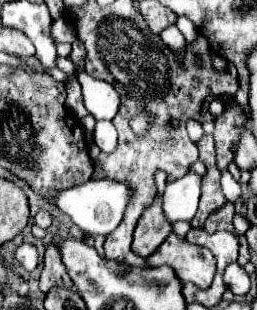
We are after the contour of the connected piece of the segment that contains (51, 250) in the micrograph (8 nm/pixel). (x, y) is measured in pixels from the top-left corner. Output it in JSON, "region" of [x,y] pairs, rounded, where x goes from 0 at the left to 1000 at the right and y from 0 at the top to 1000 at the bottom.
{"region":[[[191,790],[183,810],[175,810],[175,829],[167,829],[167,874],[160,874],[160,900],[152,900],[152,932],[160,945],[191,945],[206,926],[261,926],[276,932],[284,926],[284,906],[276,894],[261,887],[253,861],[237,855],[237,829],[230,829],[230,810],[214,803],[214,790]]]}

